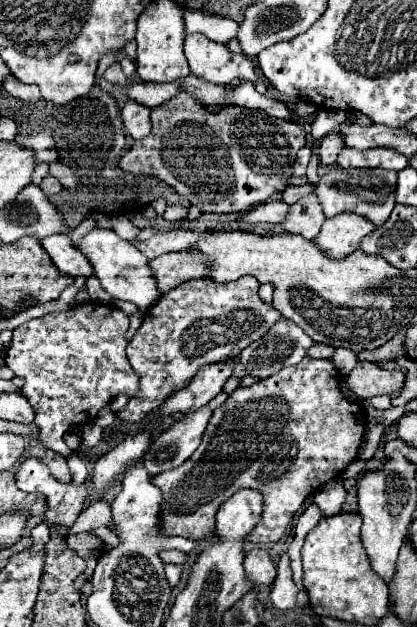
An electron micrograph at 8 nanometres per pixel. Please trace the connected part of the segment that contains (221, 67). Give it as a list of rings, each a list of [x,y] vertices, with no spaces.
[[[188,34],[184,46],[190,70],[196,78],[212,84],[228,84],[234,78],[250,80],[264,92],[262,82],[254,74],[254,64],[244,54],[234,54],[226,44],[218,44],[204,34]]]

